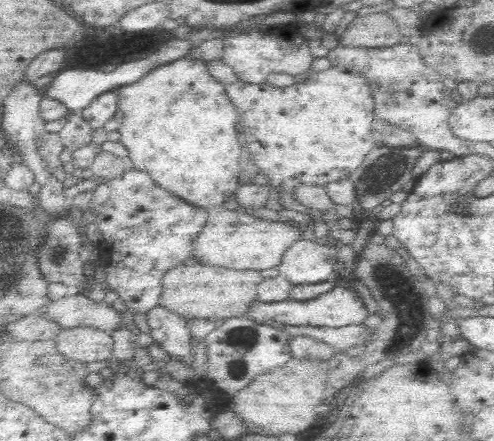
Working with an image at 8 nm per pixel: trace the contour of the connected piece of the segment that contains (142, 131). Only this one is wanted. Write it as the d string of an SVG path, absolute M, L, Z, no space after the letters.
M184 55L160 68L150 70L134 84L126 84L116 91L117 108L122 111L120 141L127 147L133 168L150 175L154 184L176 194L208 212L220 209L220 204L238 188L238 174L245 169L243 143L237 124L237 112L227 95L223 82L216 80L202 58Z

